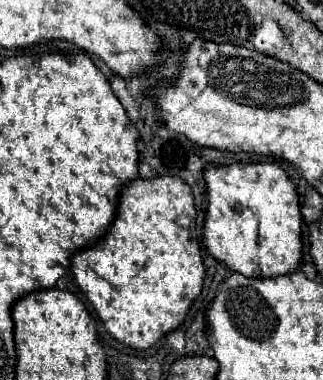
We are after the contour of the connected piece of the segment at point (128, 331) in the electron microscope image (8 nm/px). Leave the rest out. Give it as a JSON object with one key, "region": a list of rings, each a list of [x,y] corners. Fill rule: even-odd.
{"region":[[[173,175],[155,177],[149,181],[137,179],[121,191],[117,217],[105,237],[73,255],[71,269],[75,273],[79,289],[95,307],[109,335],[115,337],[119,343],[125,343],[133,349],[147,349],[159,339],[167,337],[167,333],[175,331],[185,321],[191,303],[203,289],[205,279],[199,241],[189,235],[189,229],[195,229],[195,219],[197,211],[193,191],[183,179]]]}

